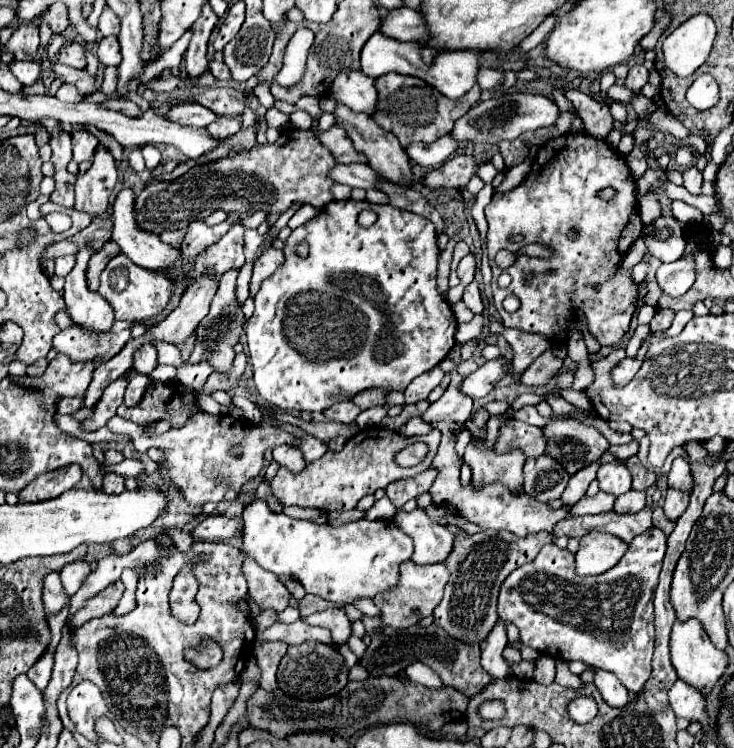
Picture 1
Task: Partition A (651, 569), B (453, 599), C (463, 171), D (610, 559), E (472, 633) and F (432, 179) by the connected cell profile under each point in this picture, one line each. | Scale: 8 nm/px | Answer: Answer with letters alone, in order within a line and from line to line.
A
B E
C F
D

